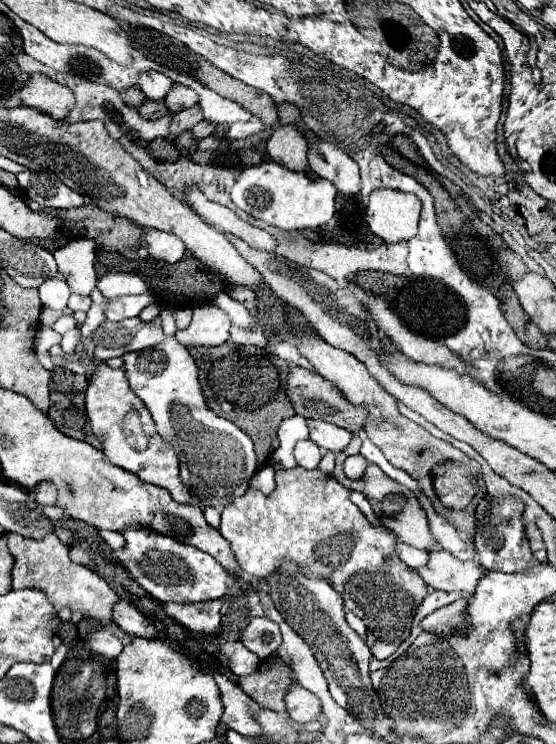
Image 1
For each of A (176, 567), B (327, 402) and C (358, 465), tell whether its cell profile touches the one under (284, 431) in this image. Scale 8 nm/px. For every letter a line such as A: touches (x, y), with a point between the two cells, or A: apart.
A: apart
B: touches (301, 415)
C: apart

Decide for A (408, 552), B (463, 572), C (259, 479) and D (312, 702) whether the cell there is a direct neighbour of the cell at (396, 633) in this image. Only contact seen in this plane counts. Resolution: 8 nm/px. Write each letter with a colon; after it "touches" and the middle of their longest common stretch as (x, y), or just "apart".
A: touches (401, 559)
B: touches (422, 579)
C: touches (261, 490)
D: apart

